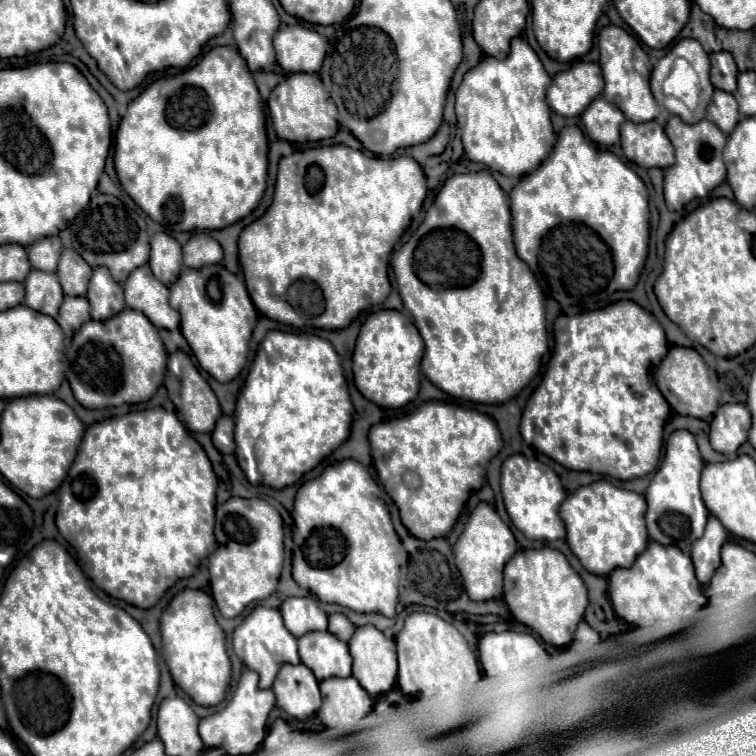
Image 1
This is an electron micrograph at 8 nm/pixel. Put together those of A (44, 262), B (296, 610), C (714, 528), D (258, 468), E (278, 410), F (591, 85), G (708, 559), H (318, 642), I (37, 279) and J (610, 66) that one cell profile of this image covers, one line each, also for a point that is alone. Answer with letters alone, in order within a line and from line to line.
A
B
C G
D E
F
H
I
J

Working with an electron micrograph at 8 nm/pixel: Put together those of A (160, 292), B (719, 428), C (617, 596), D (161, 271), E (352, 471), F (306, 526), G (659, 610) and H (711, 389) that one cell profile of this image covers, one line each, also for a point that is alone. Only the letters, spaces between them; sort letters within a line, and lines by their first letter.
A
B
C G
D
E F
H

